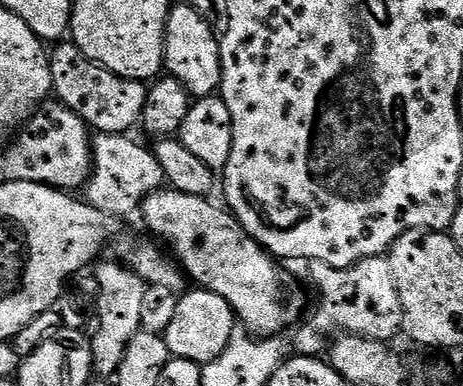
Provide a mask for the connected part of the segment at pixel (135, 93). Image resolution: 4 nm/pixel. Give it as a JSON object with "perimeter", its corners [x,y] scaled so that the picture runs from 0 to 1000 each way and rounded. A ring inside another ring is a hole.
{"perimeter":[[[132,109],[117,124],[123,127],[106,135],[106,168],[114,205],[114,238],[130,267],[153,282],[173,311],[184,313],[194,334],[218,347],[270,347],[281,339],[276,332],[294,334],[302,324],[309,275],[322,241],[322,228],[307,210],[268,207],[240,181],[231,181],[220,166],[199,166],[197,158],[184,153],[181,140],[156,109]]]}

